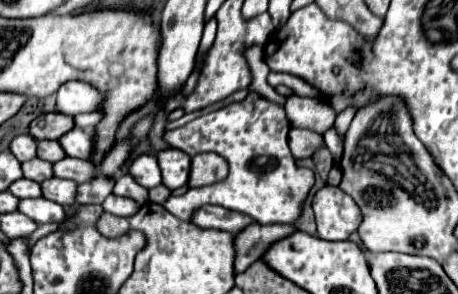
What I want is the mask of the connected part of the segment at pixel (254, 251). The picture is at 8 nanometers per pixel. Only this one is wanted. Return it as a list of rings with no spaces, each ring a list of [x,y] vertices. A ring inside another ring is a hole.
[[[249,223],[243,231],[239,231],[233,239],[237,249],[235,257],[235,273],[243,273],[251,263],[255,263],[271,243],[291,235],[295,227],[291,225],[261,225]]]

